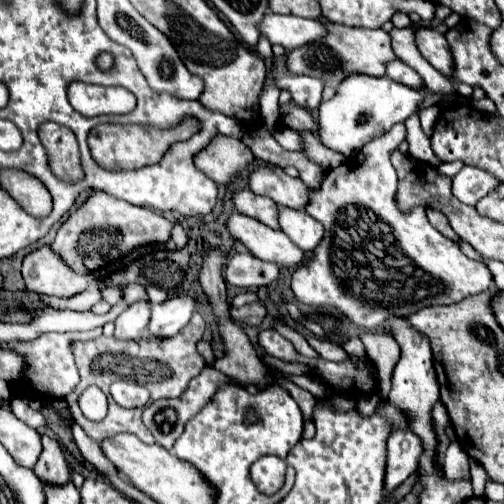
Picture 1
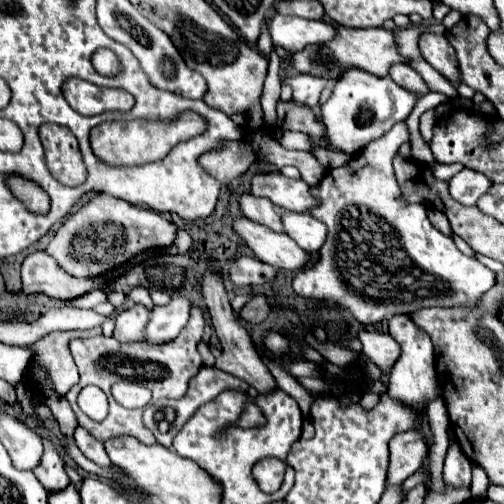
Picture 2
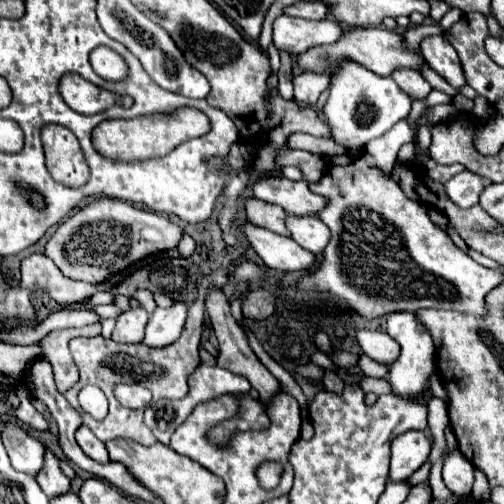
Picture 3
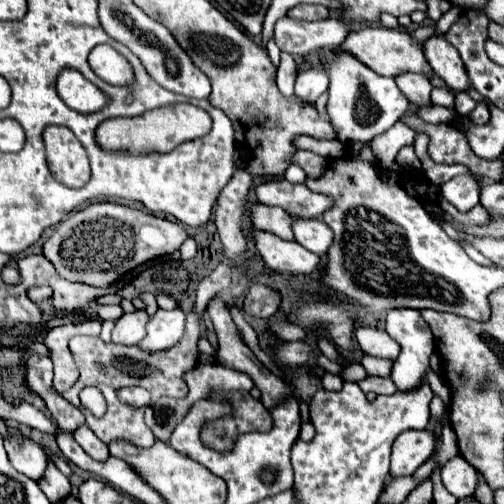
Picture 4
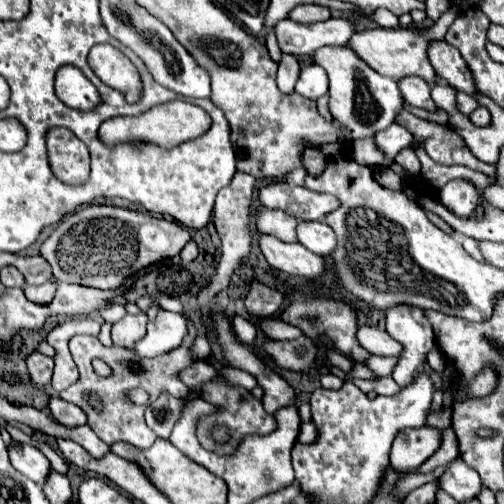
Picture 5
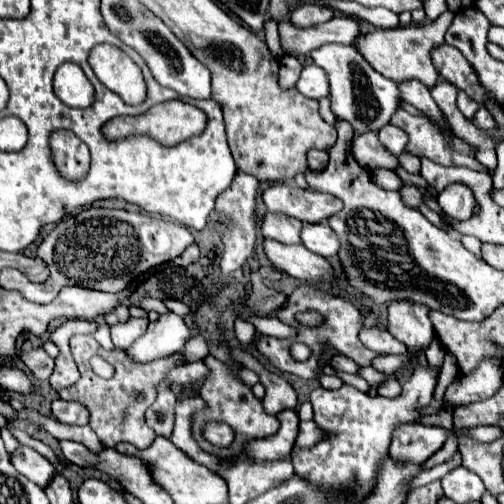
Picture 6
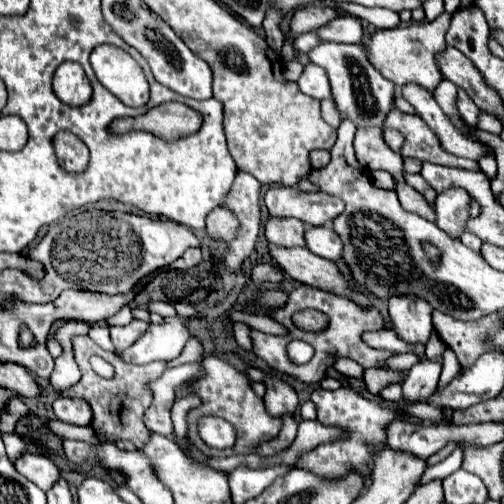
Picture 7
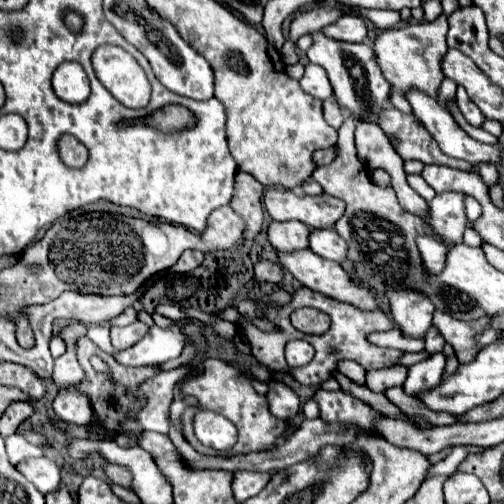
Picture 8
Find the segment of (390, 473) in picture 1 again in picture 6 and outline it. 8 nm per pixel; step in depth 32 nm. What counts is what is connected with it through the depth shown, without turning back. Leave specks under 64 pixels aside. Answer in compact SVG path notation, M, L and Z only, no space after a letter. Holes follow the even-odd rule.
M400 424L396 432L392 432L390 454L402 462L426 462L434 452L438 452L448 436L458 436L456 430L446 430L440 426L424 426L424 424Z

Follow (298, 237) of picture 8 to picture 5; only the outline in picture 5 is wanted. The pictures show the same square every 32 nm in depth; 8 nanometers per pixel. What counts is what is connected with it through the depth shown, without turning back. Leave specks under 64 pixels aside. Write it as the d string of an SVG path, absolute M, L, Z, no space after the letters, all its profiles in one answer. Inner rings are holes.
M262 208L260 210L260 216L256 220L256 226L262 234L268 234L268 236L276 236L278 240L282 242L298 242L298 236L296 236L296 226L298 226L298 220L288 216L286 212L282 210L268 210L268 208Z

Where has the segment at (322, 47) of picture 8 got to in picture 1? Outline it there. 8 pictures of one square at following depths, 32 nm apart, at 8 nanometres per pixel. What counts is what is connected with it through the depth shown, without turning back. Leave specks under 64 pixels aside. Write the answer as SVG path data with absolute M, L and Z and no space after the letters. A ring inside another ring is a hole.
M364 74L346 76L338 86L334 98L320 104L320 142L326 148L350 159L370 140L382 136L396 122L404 122L430 90L414 90L404 84L396 84L390 78L374 78Z

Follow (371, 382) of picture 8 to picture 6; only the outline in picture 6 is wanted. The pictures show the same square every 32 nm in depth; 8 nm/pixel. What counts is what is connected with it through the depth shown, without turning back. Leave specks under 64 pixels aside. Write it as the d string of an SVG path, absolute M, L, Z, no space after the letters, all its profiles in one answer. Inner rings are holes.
M360 368L360 374L358 374L358 376L362 376L362 378L370 384L370 392L372 392L372 394L376 394L378 386L380 386L386 378L390 378L388 374L378 372L376 368Z

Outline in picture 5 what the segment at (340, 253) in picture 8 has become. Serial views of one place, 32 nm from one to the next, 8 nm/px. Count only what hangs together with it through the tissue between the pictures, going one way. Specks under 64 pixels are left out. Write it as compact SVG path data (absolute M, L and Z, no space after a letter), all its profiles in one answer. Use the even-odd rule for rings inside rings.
M300 222L298 240L310 252L320 256L330 256L336 250L336 234L326 222Z

